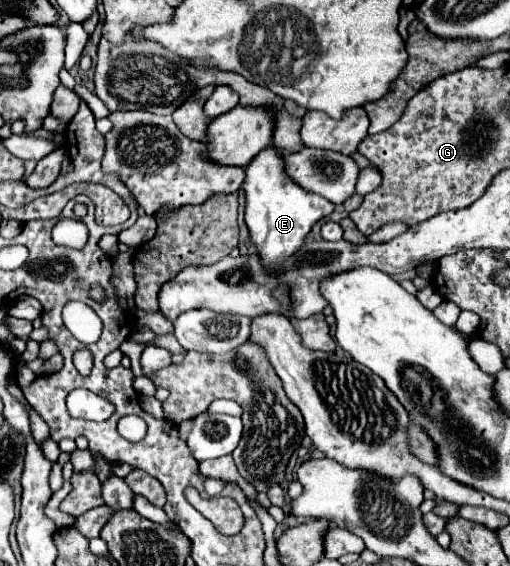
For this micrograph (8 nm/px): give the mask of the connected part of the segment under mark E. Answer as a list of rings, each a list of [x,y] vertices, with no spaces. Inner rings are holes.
[[[271,147],[263,149],[245,169],[245,195],[247,195],[247,207],[245,207],[245,223],[249,227],[251,241],[257,247],[261,265],[269,269],[271,273],[277,273],[283,269],[285,261],[291,259],[299,247],[303,247],[307,233],[311,227],[327,217],[327,213],[333,211],[333,203],[301,189],[297,183],[293,183],[285,169],[283,159],[277,155]]]

